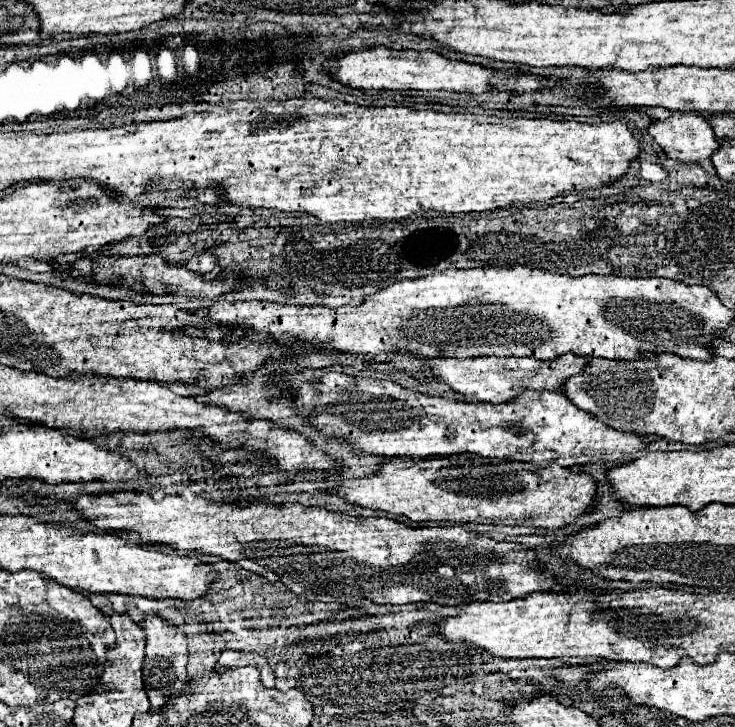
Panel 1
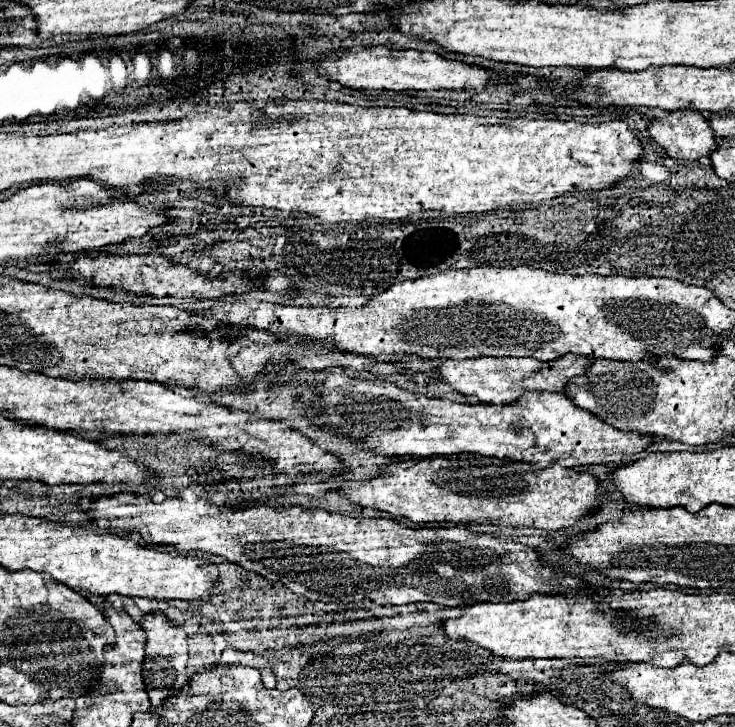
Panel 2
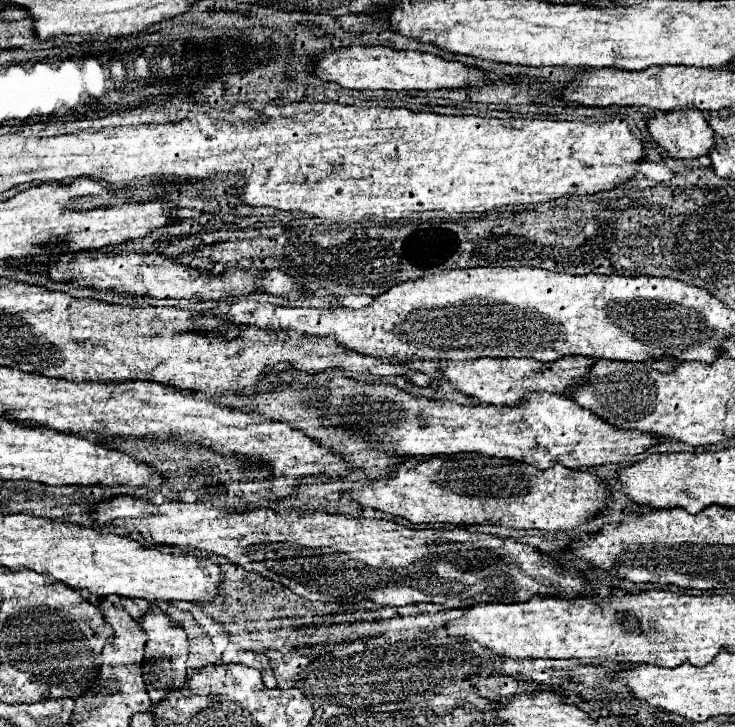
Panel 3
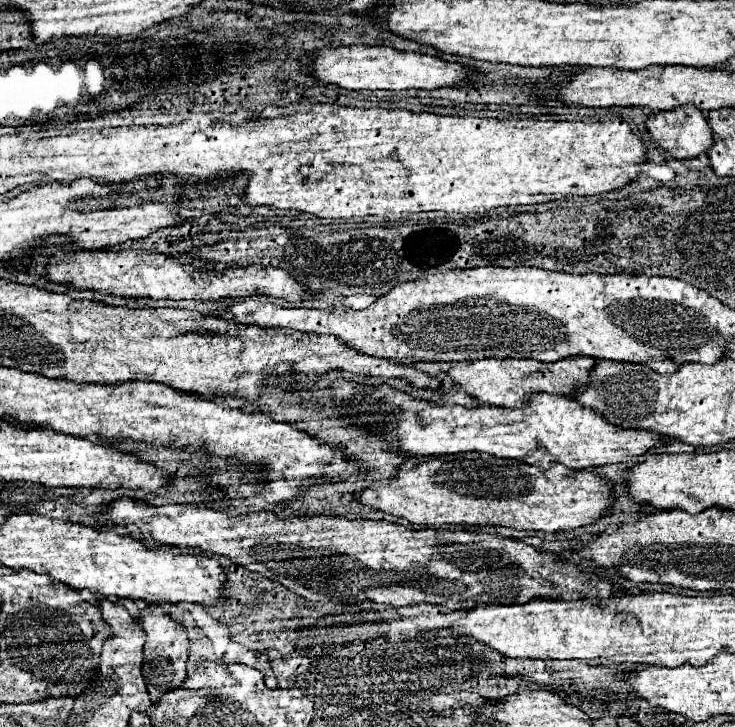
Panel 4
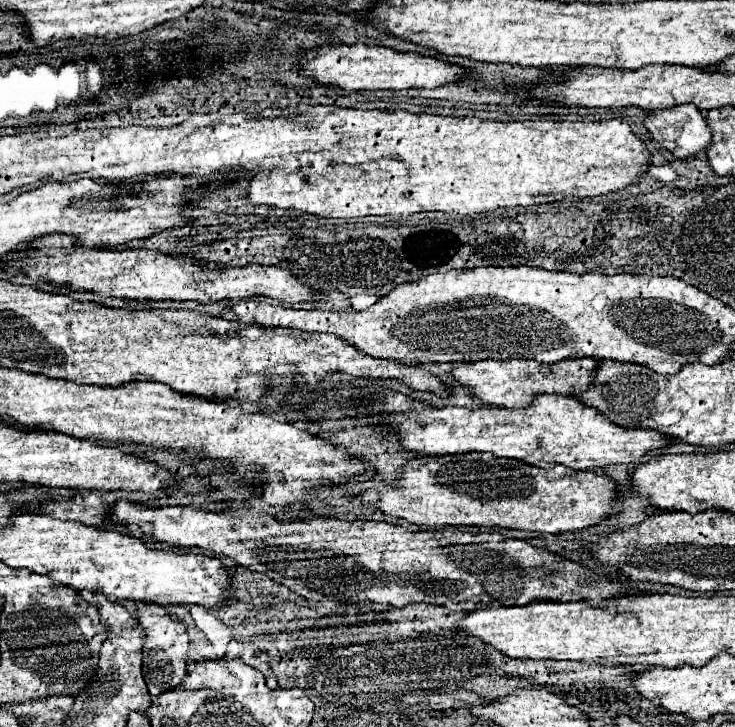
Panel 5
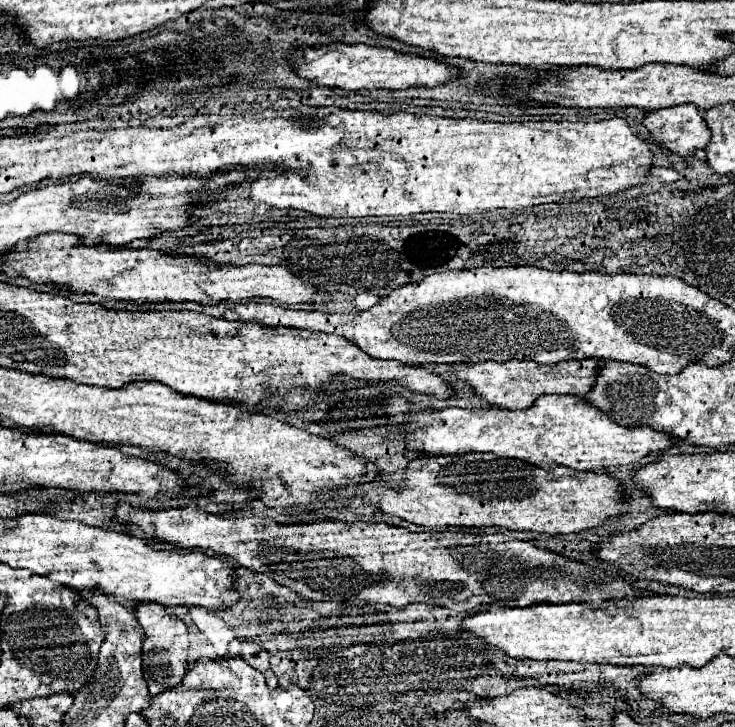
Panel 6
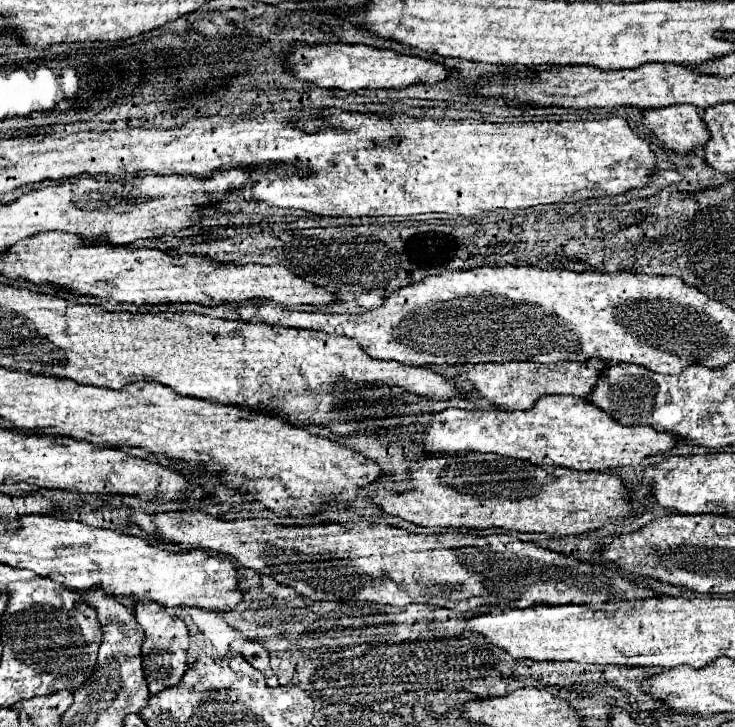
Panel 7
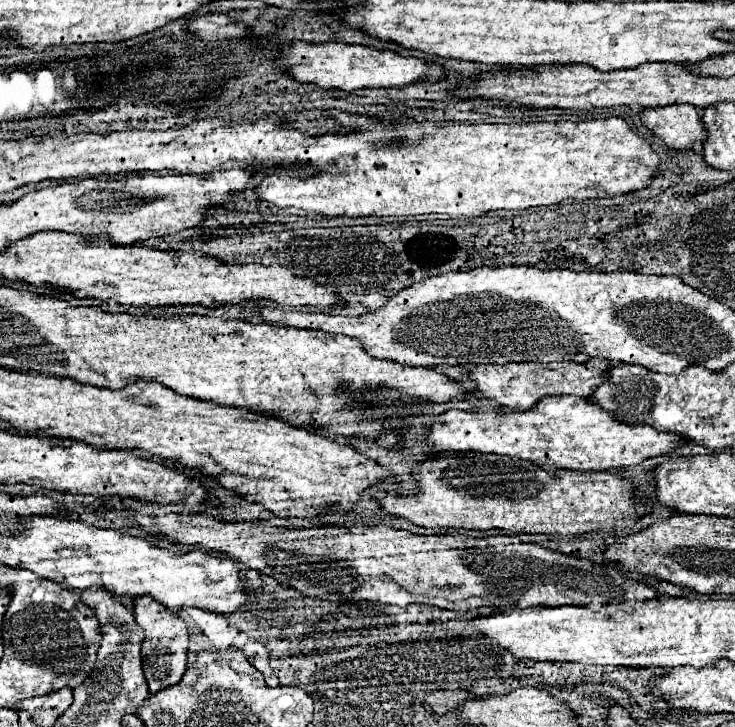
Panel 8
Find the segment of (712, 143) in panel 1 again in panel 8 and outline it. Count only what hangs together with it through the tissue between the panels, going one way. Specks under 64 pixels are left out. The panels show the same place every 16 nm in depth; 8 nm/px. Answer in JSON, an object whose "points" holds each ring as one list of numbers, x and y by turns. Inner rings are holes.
{"points":[[692,104,644,108,640,118,642,124,658,134,670,148,692,148,696,142,702,144,706,140,704,124,700,124,700,114]]}

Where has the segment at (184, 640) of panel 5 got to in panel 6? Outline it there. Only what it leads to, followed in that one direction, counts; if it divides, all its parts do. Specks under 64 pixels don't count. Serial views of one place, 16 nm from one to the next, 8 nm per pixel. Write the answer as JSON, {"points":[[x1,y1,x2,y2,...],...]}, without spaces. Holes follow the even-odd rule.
{"points":[[138,602,136,620,146,630,146,640,142,646,142,668,152,696,174,688,186,674,186,652,188,652,188,630,186,624,178,618,172,618,164,606,156,602]]}

